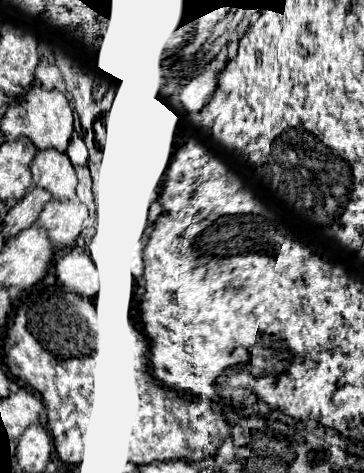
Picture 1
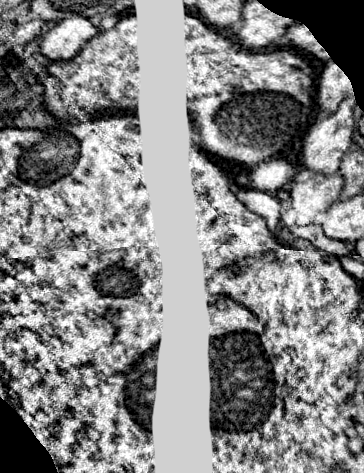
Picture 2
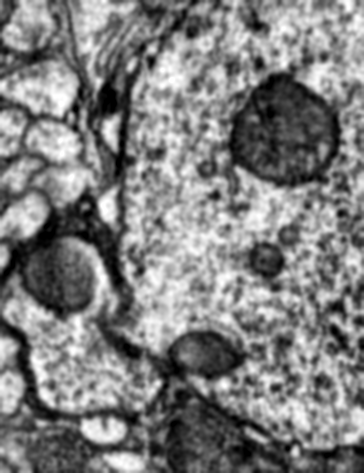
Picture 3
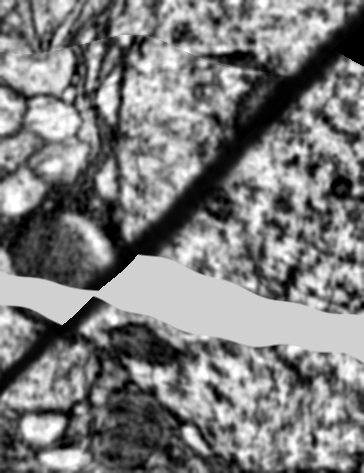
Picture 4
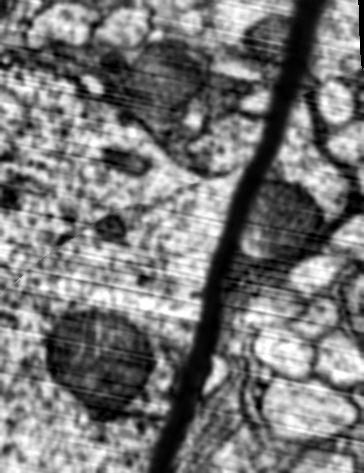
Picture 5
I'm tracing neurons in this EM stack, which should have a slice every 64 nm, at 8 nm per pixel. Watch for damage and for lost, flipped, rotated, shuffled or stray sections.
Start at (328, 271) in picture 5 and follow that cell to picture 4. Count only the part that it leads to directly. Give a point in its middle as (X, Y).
(18, 195)

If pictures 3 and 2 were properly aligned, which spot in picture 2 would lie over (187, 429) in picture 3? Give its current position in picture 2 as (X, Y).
(4, 96)

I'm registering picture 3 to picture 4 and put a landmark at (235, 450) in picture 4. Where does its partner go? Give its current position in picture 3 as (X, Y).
(295, 433)

